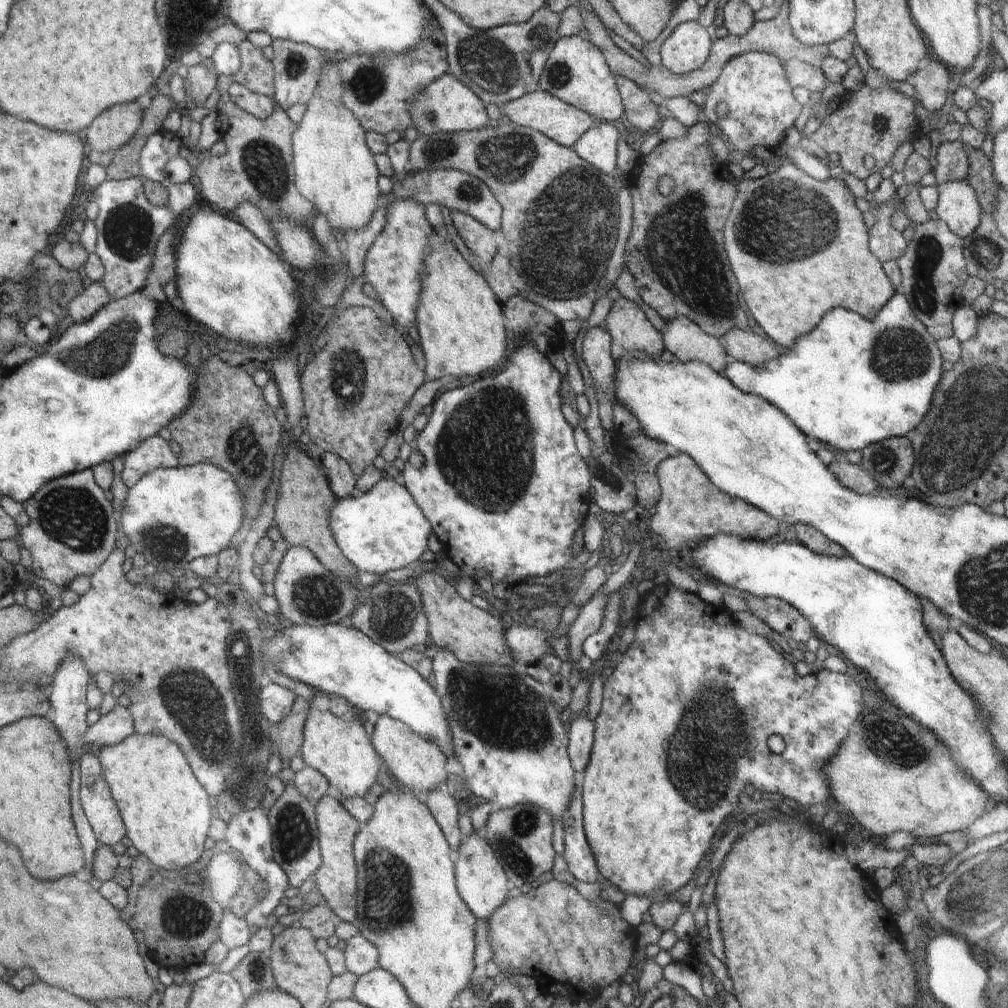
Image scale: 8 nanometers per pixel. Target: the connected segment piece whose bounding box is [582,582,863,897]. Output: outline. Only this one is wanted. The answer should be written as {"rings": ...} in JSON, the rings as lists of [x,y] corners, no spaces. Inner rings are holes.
{"rings":[[[673,583],[655,585],[654,589],[640,599],[640,602],[640,610],[635,617],[638,623],[632,643],[624,652],[618,666],[613,671],[607,672],[606,682],[603,682],[602,707],[594,723],[594,748],[588,766],[583,770],[583,828],[598,865],[599,876],[610,880],[627,895],[669,896],[692,878],[696,864],[710,848],[712,836],[722,826],[724,818],[730,816],[730,812],[734,812],[738,796],[746,790],[746,786],[782,794],[792,804],[813,808],[820,808],[831,797],[828,778],[824,774],[824,764],[830,762],[840,752],[851,728],[856,725],[863,713],[863,690],[850,674],[825,668],[806,675],[806,678],[800,678],[794,672],[794,666],[782,654],[778,654],[766,638],[762,638],[759,634],[748,634],[744,628],[740,628],[732,618],[732,612],[724,604],[718,606],[708,604],[696,593],[682,590]],[[770,736],[780,736],[784,740],[786,748],[782,754],[774,754],[768,748]]]}

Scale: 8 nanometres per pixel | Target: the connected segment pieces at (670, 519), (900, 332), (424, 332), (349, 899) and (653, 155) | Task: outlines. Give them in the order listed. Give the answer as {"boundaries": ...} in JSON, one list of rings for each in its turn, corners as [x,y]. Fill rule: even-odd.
{"boundaries":[[[[673,452],[660,464],[657,475],[661,485],[661,498],[656,502],[656,510],[651,511],[652,519],[648,522],[648,528],[662,536],[668,548],[678,550],[686,545],[694,547],[718,532],[758,541],[768,541],[768,538],[778,534],[776,518],[748,504],[746,500],[735,499],[734,496],[722,492],[706,476],[697,461],[684,452]]],[[[901,292],[894,293],[890,302],[878,312],[876,320],[866,320],[860,314],[850,312],[850,310],[846,310],[845,308],[834,308],[834,312],[828,312],[828,314],[830,316],[825,315],[824,318],[826,320],[822,320],[822,324],[818,324],[812,332],[800,336],[794,348],[791,348],[788,354],[780,355],[780,360],[766,360],[764,364],[754,366],[736,359],[729,359],[728,366],[726,366],[726,370],[722,374],[729,377],[729,380],[734,385],[737,385],[742,392],[761,396],[764,400],[769,400],[770,404],[777,405],[786,416],[790,417],[790,420],[793,420],[793,423],[799,429],[802,429],[802,432],[806,433],[806,436],[816,438],[816,440],[829,444],[838,450],[863,451],[869,445],[880,443],[884,439],[909,436],[913,430],[916,430],[916,426],[920,424],[920,420],[924,418],[924,414],[928,412],[928,408],[930,408],[930,404],[933,402],[934,392],[937,391],[938,384],[941,383],[942,372],[945,371],[946,361],[941,356],[941,350],[938,348],[933,335],[913,312],[912,306]]],[[[444,224],[433,226],[430,250],[426,250],[426,275],[422,276],[416,320],[426,357],[426,383],[438,378],[474,378],[498,370],[506,352],[506,330],[497,294],[464,260],[450,236]]],[[[324,795],[318,806],[318,826],[320,826],[320,868],[314,872],[312,881],[315,889],[320,891],[323,900],[338,916],[338,920],[351,922],[356,920],[357,864],[352,854],[352,842],[358,832],[356,817],[342,808],[337,799]]],[[[702,120],[691,126],[681,139],[664,140],[647,156],[636,158],[629,176],[633,200],[632,231],[623,258],[634,276],[642,302],[651,306],[665,322],[674,320],[674,316],[685,316],[722,340],[732,328],[749,328],[746,314],[738,302],[738,284],[726,258],[722,234],[726,216],[734,206],[732,200],[738,200],[738,184],[734,184],[734,168],[730,168],[730,162],[714,158],[714,140],[718,140],[718,128],[714,128],[710,120]],[[662,180],[674,182],[674,190],[668,196],[662,192]]]]}

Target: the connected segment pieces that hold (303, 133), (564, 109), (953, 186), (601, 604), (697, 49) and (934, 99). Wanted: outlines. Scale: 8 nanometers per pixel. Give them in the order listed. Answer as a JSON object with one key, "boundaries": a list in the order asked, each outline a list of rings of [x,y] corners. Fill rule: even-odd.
{"boundaries":[[[[337,57],[326,66],[321,75],[321,84],[316,94],[309,100],[305,113],[298,125],[298,136],[294,136],[294,172],[298,180],[298,190],[302,196],[312,202],[315,213],[324,214],[328,224],[338,233],[348,230],[360,230],[370,223],[382,194],[378,192],[376,178],[380,178],[380,170],[374,166],[372,154],[364,142],[364,128],[350,112],[342,100],[342,80],[338,72]]],[[[541,88],[516,100],[510,100],[508,104],[501,106],[501,110],[504,119],[542,132],[542,134],[557,141],[559,145],[566,147],[574,147],[577,140],[592,127],[592,118],[588,112],[578,110],[574,106],[562,102],[558,97],[552,96],[549,92],[544,92]]],[[[966,179],[942,182],[935,187],[939,194],[938,218],[963,240],[972,235],[981,224],[982,213],[974,188]]],[[[596,594],[590,602],[584,603],[577,618],[566,633],[569,638],[569,654],[572,661],[580,662],[584,658],[584,642],[600,630],[608,604],[608,595]]],[[[698,21],[683,22],[662,43],[661,64],[679,75],[697,71],[709,58],[710,42]]],[[[930,60],[928,66],[917,70],[910,77],[910,83],[916,88],[915,99],[928,112],[939,111],[946,104],[950,74],[938,60]]]]}

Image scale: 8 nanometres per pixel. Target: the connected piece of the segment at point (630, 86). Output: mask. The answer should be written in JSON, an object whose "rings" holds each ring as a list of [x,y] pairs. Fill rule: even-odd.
{"rings":[[[618,77],[617,88],[621,92],[621,99],[624,101],[626,123],[633,129],[635,136],[644,134],[644,130],[650,130],[658,122],[658,110],[652,104],[648,94],[634,84],[628,78]]]}

